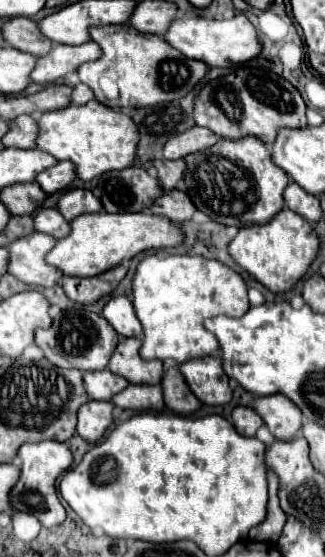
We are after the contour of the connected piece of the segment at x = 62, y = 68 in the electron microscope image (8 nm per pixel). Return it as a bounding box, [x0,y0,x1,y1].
[31,41,101,85]

